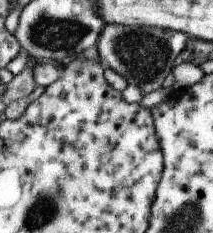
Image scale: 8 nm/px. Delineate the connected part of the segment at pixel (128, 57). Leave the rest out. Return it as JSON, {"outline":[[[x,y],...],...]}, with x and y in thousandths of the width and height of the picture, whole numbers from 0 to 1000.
{"outline":[[[502,99],[484,112],[437,215],[479,288],[540,305],[601,365],[634,365],[685,403],[746,382],[765,339],[808,313],[812,262],[869,202],[878,167],[883,155],[831,133]]]}

